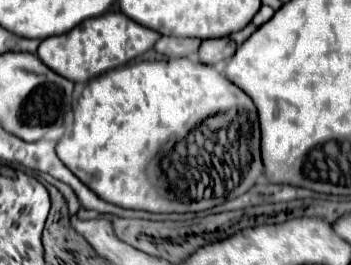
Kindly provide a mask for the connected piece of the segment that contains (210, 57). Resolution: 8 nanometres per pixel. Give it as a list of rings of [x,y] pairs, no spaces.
[[[229,37],[207,39],[199,47],[199,61],[205,65],[215,65],[219,61],[227,61],[235,53],[235,43]]]

